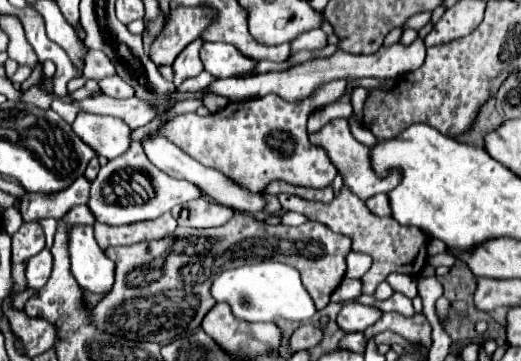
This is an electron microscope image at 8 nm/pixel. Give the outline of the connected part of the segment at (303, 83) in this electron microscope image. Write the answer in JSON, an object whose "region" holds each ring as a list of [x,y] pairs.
{"region":[[[416,38],[412,44],[404,46],[404,44],[392,44],[392,46],[382,46],[376,54],[370,56],[350,56],[346,52],[336,52],[334,56],[326,58],[326,60],[312,60],[312,62],[304,62],[300,66],[294,66],[286,72],[268,72],[268,74],[256,74],[250,78],[226,78],[226,80],[218,80],[212,86],[208,86],[206,90],[216,92],[220,96],[226,96],[230,100],[250,100],[250,98],[260,98],[266,96],[268,92],[276,92],[278,96],[282,96],[284,100],[302,100],[308,92],[314,92],[316,86],[326,84],[330,80],[350,80],[350,78],[364,78],[364,76],[372,76],[372,78],[399,78],[400,76],[416,70],[424,64],[426,58],[426,46],[422,38]]]}

